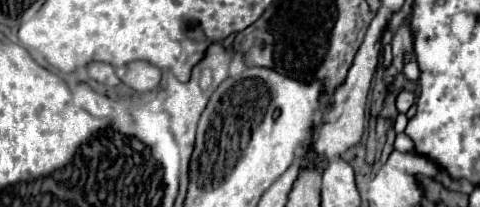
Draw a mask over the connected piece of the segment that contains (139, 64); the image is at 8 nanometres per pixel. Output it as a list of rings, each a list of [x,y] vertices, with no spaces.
[[[133,61],[123,67],[121,81],[137,93],[147,93],[157,89],[161,81],[161,69],[147,61]]]

